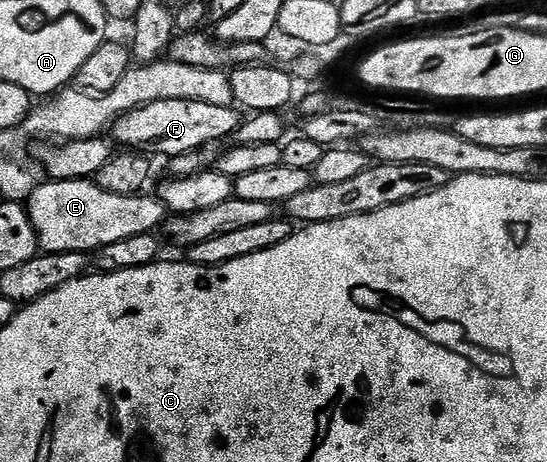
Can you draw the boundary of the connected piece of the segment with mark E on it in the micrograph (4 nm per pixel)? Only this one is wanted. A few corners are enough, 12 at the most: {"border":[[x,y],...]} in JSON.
{"border":[[45,180],[27,200],[46,254],[95,252],[166,221],[160,198]]}

